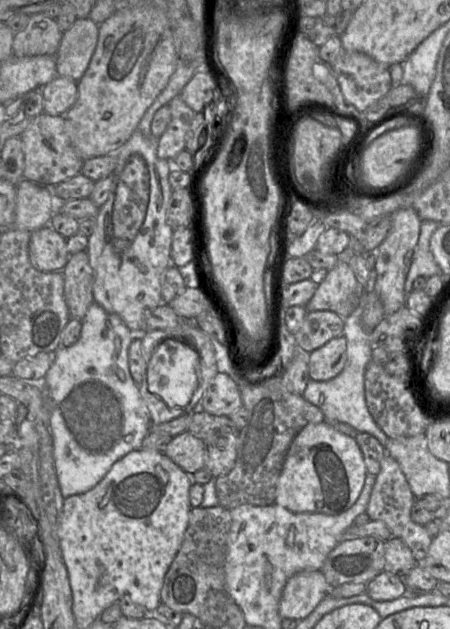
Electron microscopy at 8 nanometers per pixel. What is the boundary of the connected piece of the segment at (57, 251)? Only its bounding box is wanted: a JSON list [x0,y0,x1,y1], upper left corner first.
[29,224,69,272]

